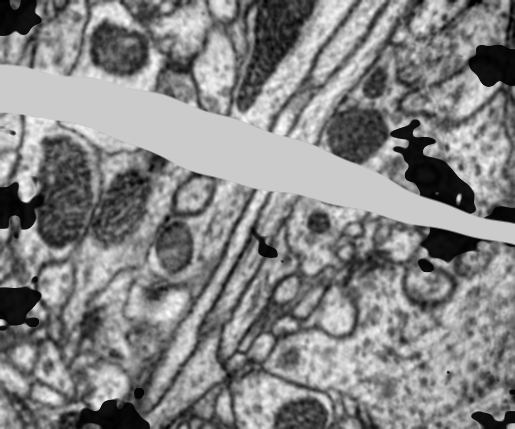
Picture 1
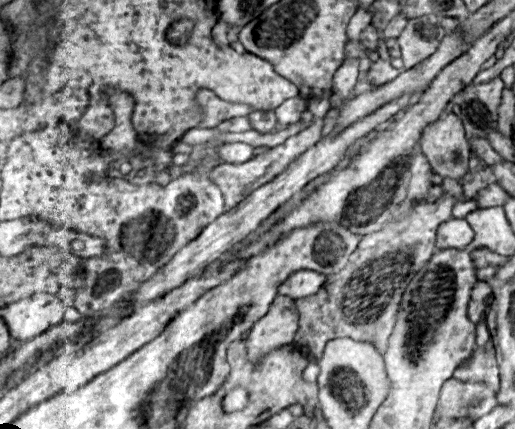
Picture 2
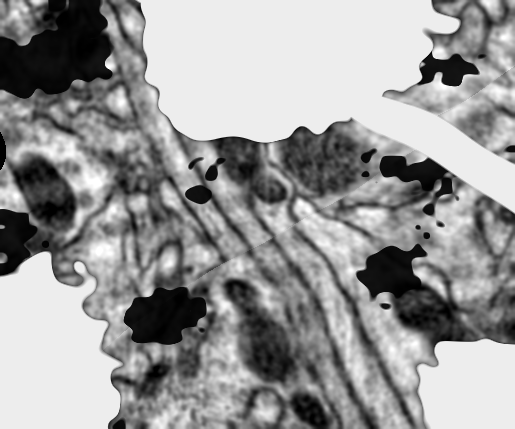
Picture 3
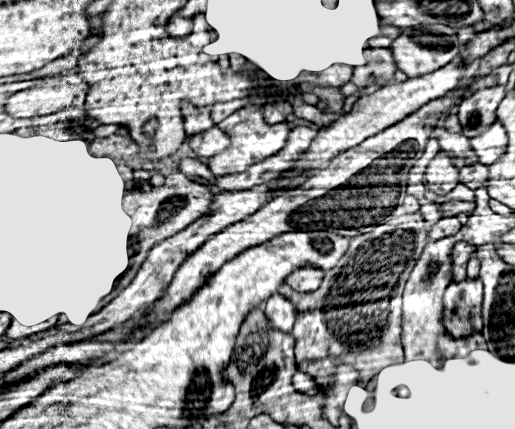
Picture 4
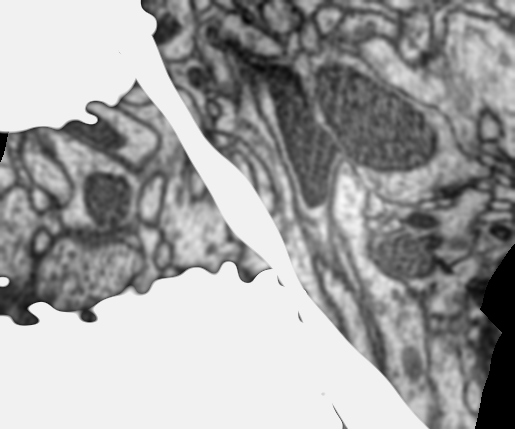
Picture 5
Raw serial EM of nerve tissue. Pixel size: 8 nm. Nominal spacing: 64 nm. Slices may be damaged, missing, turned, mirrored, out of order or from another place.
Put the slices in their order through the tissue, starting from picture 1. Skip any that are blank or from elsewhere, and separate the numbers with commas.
1, 2, 3, 4, 5

